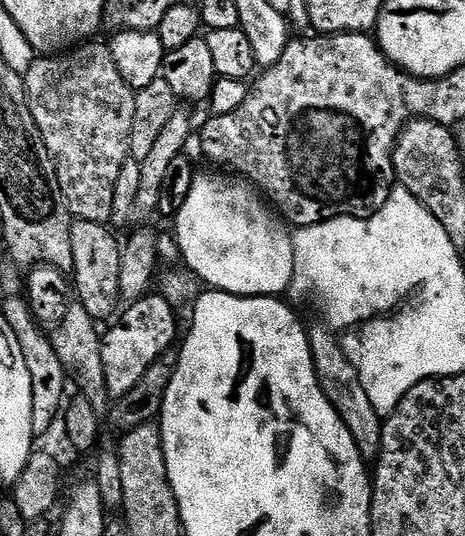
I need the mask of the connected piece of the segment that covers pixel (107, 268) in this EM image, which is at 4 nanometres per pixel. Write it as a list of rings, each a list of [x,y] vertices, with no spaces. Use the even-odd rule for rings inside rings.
[[[74,219],[73,229],[71,230],[71,250],[73,251],[73,266],[71,269],[72,279],[75,281],[77,297],[83,302],[87,314],[93,316],[94,321],[102,322],[119,305],[121,291],[119,290],[119,266],[121,265],[122,245],[117,244],[115,237],[109,233],[110,229],[104,224],[87,222],[86,220]]]

